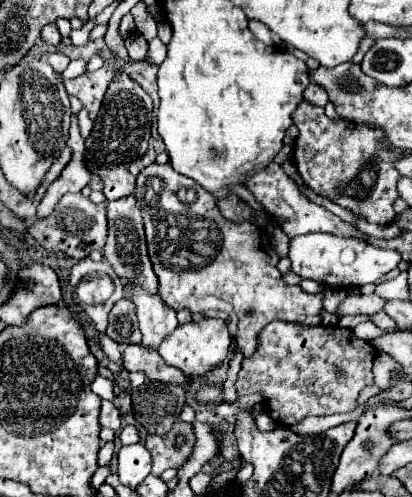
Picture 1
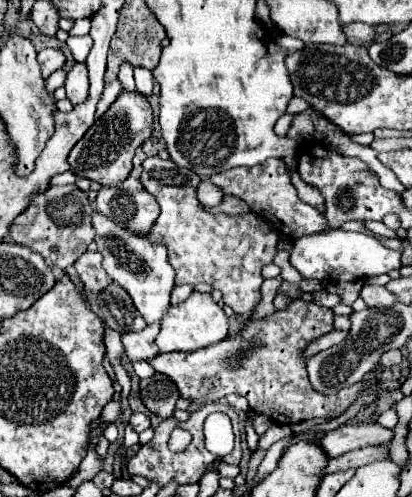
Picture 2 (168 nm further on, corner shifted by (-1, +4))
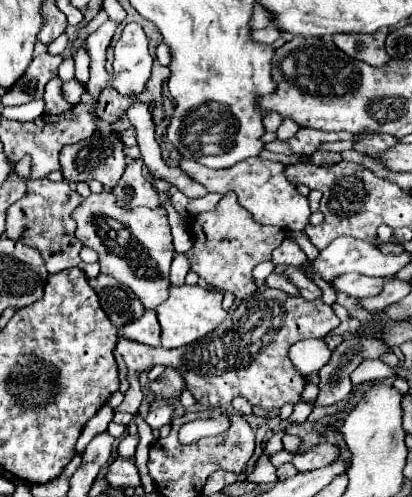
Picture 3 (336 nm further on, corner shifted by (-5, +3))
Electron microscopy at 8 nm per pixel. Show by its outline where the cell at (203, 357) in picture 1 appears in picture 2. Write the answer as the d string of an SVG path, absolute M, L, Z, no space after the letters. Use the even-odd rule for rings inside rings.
M192 292L192 296L168 310L168 314L162 318L162 330L156 338L156 344L160 352L192 352L198 348L212 346L228 336L228 318L224 310L210 298L210 294Z

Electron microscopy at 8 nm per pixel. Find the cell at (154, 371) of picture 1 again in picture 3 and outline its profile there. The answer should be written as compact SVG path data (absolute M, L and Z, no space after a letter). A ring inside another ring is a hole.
M144 309L144 315L132 323L126 323L122 327L124 337L150 345L150 347L158 347L160 345L160 325L156 319L156 313L152 309Z

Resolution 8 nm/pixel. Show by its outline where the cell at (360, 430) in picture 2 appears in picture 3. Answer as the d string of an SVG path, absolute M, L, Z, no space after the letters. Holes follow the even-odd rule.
M320 443L314 449L292 457L292 463L298 469L298 473L306 473L306 471L314 471L314 469L330 465L332 461L338 459L338 455L340 455L340 449L336 445Z

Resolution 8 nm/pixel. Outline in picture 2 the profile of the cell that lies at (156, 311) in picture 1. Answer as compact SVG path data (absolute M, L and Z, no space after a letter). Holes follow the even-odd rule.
M94 214L94 226L94 240L98 244L98 252L104 256L102 266L108 276L132 296L134 306L142 314L146 324L160 322L170 308L170 292L174 288L174 270L166 258L166 248L162 244L154 246L152 242L148 242L146 234L136 236L102 214ZM132 260L136 260L136 266L132 266Z

